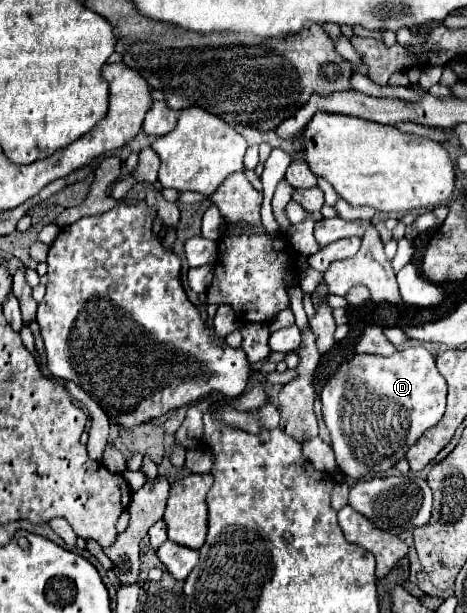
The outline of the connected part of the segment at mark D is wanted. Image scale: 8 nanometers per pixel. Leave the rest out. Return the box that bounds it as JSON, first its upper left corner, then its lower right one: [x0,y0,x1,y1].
[320,347,446,479]

